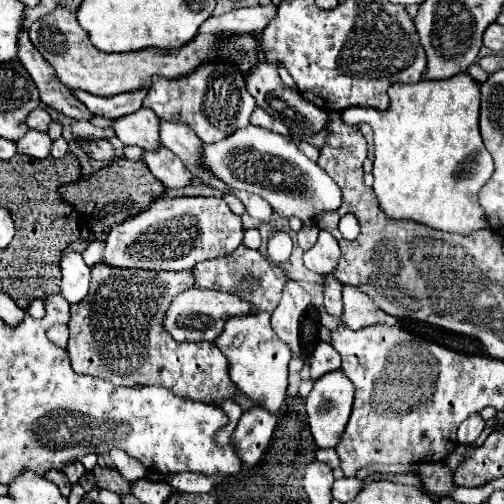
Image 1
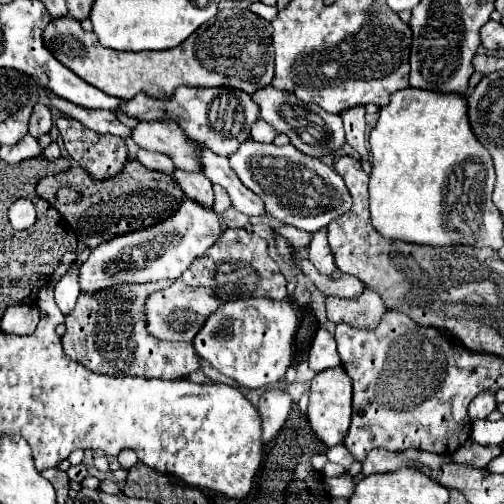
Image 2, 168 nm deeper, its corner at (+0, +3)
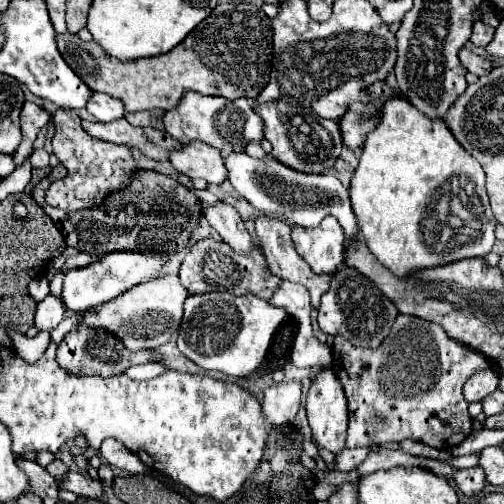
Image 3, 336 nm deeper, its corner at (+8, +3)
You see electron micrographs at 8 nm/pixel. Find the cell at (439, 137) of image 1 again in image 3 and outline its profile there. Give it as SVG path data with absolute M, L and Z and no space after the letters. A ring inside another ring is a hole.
M392 96L384 102L376 128L368 134L360 164L350 182L352 210L362 238L370 252L396 276L408 276L414 270L440 266L446 262L486 256L494 246L494 214L484 188L486 174L462 146L452 138L442 118L420 114L406 98Z

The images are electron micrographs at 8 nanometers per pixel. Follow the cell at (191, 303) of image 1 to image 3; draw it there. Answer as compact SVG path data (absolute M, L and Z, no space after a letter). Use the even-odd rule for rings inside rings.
M164 276L164 278L156 278L150 282L144 282L140 286L130 288L128 292L124 292L120 298L114 298L112 302L106 302L98 308L92 308L84 314L84 318L80 316L68 316L64 318L52 332L50 338L60 344L62 338L80 322L84 320L90 326L102 326L108 328L112 334L116 334L124 346L128 350L142 350L142 348L158 348L162 344L166 344L172 334L180 328L180 318L184 314L184 302L190 296L188 290L184 290L184 286L178 282L178 276Z

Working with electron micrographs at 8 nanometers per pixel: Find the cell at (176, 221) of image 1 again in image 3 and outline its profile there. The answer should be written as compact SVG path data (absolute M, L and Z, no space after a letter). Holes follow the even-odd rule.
M118 250L100 256L100 260L66 272L64 288L62 288L62 302L72 312L90 310L92 306L102 306L110 302L110 298L118 298L124 290L132 286L144 284L144 280L152 280L162 276L162 268L170 262L168 252L142 252L142 250Z

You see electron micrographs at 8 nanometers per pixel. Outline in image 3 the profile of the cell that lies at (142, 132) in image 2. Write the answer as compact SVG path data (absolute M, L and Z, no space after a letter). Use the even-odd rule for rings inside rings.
M200 140L182 144L168 154L170 164L188 178L204 178L208 184L222 184L226 180L226 166L220 152Z

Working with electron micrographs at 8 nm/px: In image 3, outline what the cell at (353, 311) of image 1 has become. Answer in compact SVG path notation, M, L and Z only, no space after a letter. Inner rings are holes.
M258 216L256 218L256 234L262 242L262 252L264 252L264 258L268 262L268 268L274 276L278 276L280 280L288 280L288 282L296 282L296 284L302 284L308 288L310 292L310 298L312 298L312 306L318 308L320 306L320 296L328 290L330 282L332 282L332 274L324 274L324 276L318 276L310 270L310 266L304 262L304 258L300 258L300 254L296 252L296 248L292 248L292 228L278 220L278 218L268 218L268 216Z

